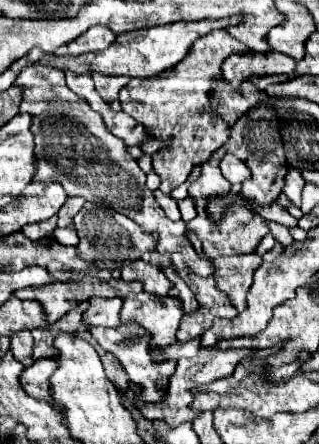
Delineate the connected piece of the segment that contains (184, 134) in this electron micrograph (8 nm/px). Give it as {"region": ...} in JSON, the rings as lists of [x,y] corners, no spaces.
{"region":[[[211,31],[205,39],[197,39],[189,55],[165,75],[157,75],[153,79],[131,79],[131,83],[121,89],[119,101],[123,105],[127,101],[127,113],[133,115],[133,119],[139,121],[153,139],[165,143],[165,147],[153,155],[153,171],[161,177],[159,189],[165,195],[185,183],[193,165],[205,163],[209,155],[229,139],[229,125],[211,111],[209,83],[213,77],[221,75],[221,63],[225,57],[245,51],[249,49],[227,31]]]}

